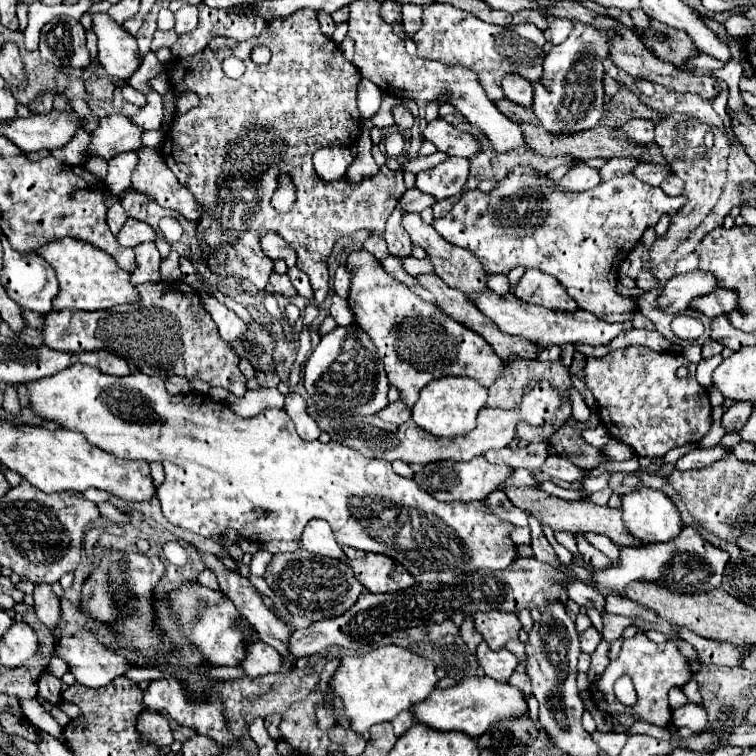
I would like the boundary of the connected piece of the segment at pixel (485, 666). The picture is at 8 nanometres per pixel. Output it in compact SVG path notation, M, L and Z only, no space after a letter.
M486 642L478 646L478 662L486 676L492 676L500 682L508 682L518 666L518 658L512 652L506 648L492 652Z

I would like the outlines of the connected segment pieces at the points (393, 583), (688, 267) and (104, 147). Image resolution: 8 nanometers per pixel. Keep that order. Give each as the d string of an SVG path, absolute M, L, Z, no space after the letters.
M342 548L356 578L368 592L396 592L414 584L412 574L400 562L372 552L360 552L354 548Z
M692 252L692 254L688 254L686 258L678 260L678 264L676 264L676 274L692 272L692 270L696 270L696 268L698 268L698 254Z
M112 114L112 116L102 118L100 126L90 136L90 144L86 148L82 166L92 156L112 160L114 156L118 156L122 152L138 150L142 146L142 140L140 140L142 132L144 130L140 126L134 126L128 116Z

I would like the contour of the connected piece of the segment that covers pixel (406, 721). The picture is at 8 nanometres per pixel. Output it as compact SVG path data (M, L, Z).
M404 710L404 712L400 712L394 720L392 720L392 726L394 726L394 734L396 736L402 736L410 726L414 724L414 716L408 712L408 710Z

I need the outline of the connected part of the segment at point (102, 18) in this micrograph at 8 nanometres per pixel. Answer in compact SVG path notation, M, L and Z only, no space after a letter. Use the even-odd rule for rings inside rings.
M106 12L92 16L92 30L98 38L98 60L102 68L114 82L128 80L140 68L136 38Z

